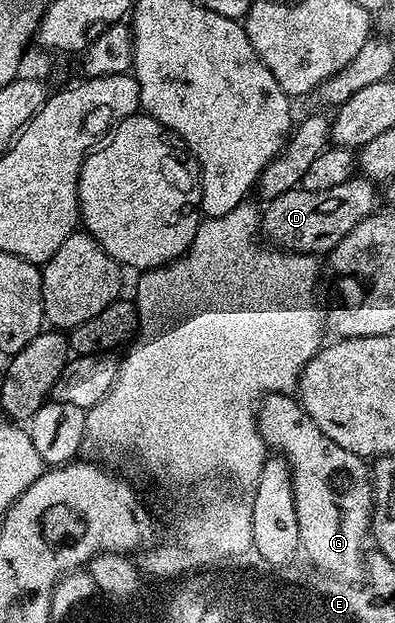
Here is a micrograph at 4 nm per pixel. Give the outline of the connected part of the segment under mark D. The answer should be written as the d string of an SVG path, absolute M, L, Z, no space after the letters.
M351 178L328 190L306 190L297 186L286 190L286 194L278 194L278 198L267 205L268 209L263 209L260 221L263 239L285 252L331 252L338 242L342 242L342 238L346 238L346 234L350 234L350 230L354 230L354 226L358 226L358 222L377 211L377 185L367 178L359 179Z

